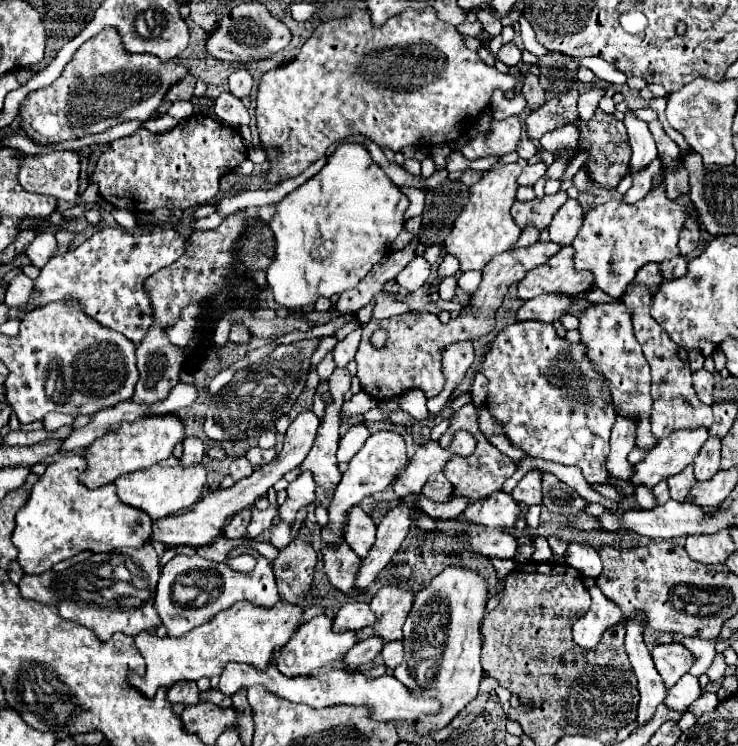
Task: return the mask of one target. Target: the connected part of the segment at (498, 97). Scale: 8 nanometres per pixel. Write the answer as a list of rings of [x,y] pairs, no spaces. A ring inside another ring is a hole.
[[[494,91],[492,93],[492,115],[496,119],[518,115],[524,107],[526,107],[526,99],[524,99],[522,91],[516,93],[512,99],[506,99],[502,91]]]

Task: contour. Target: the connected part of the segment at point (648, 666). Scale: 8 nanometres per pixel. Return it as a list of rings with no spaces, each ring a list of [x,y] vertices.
[[[636,617],[626,623],[626,653],[630,657],[634,675],[638,679],[638,691],[640,691],[638,725],[644,725],[648,719],[652,719],[656,707],[662,703],[668,691],[652,663],[650,651],[642,641],[642,633],[644,633],[642,619]]]

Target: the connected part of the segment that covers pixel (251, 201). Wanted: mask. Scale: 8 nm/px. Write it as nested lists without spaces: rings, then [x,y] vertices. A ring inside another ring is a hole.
[[[320,157],[318,161],[314,161],[304,173],[290,177],[286,181],[280,181],[278,185],[274,185],[268,191],[242,191],[238,195],[226,195],[220,205],[218,205],[218,213],[222,215],[232,215],[238,209],[244,209],[248,205],[270,205],[270,203],[278,203],[280,199],[284,199],[288,193],[292,193],[296,187],[300,187],[306,179],[314,177],[322,167],[326,165],[326,157]]]

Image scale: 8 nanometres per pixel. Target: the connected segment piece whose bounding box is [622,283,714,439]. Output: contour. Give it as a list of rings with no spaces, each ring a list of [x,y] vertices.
[[[630,283],[622,297],[622,303],[626,303],[626,307],[630,307],[634,311],[634,315],[632,315],[634,335],[640,341],[644,357],[652,371],[652,399],[654,399],[654,409],[650,415],[652,433],[658,439],[664,439],[668,433],[678,431],[678,429],[692,429],[692,427],[710,429],[714,423],[712,407],[700,403],[696,397],[696,391],[692,387],[688,353],[682,351],[682,347],[678,347],[676,343],[672,343],[670,335],[650,317],[650,299],[652,299],[652,295],[650,295],[648,287],[640,287],[638,283]]]

